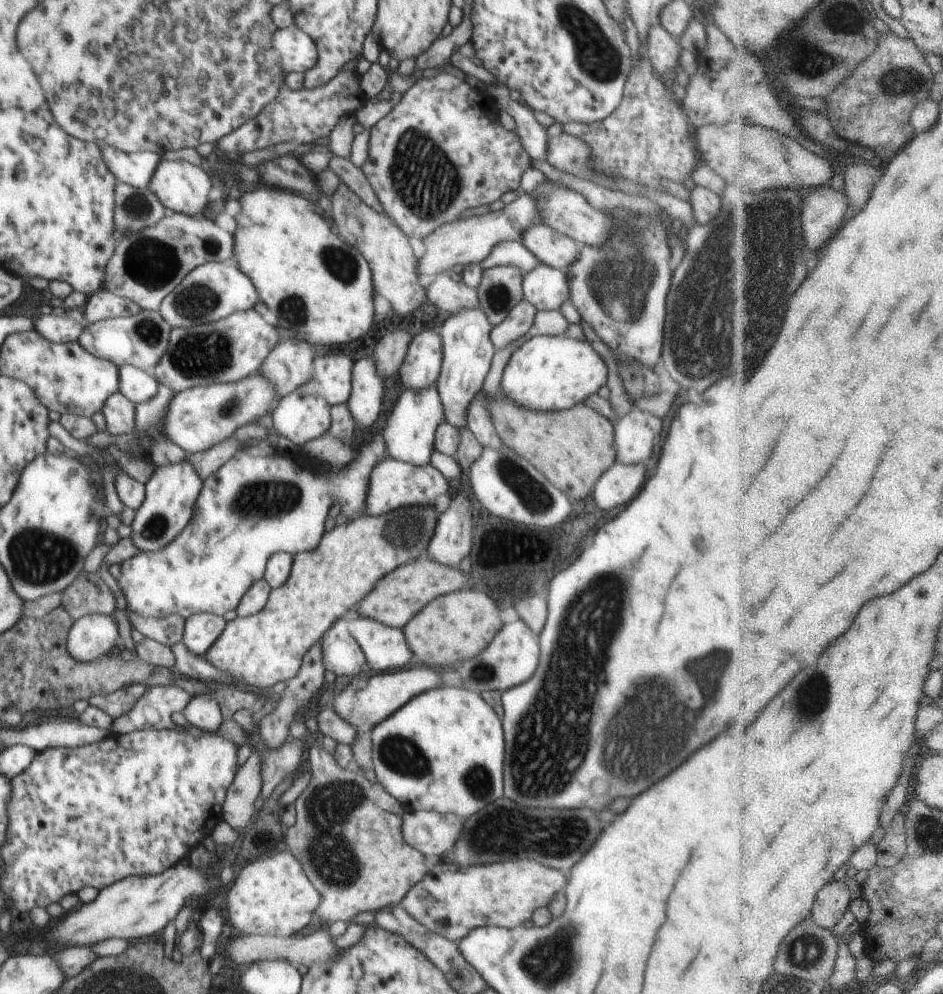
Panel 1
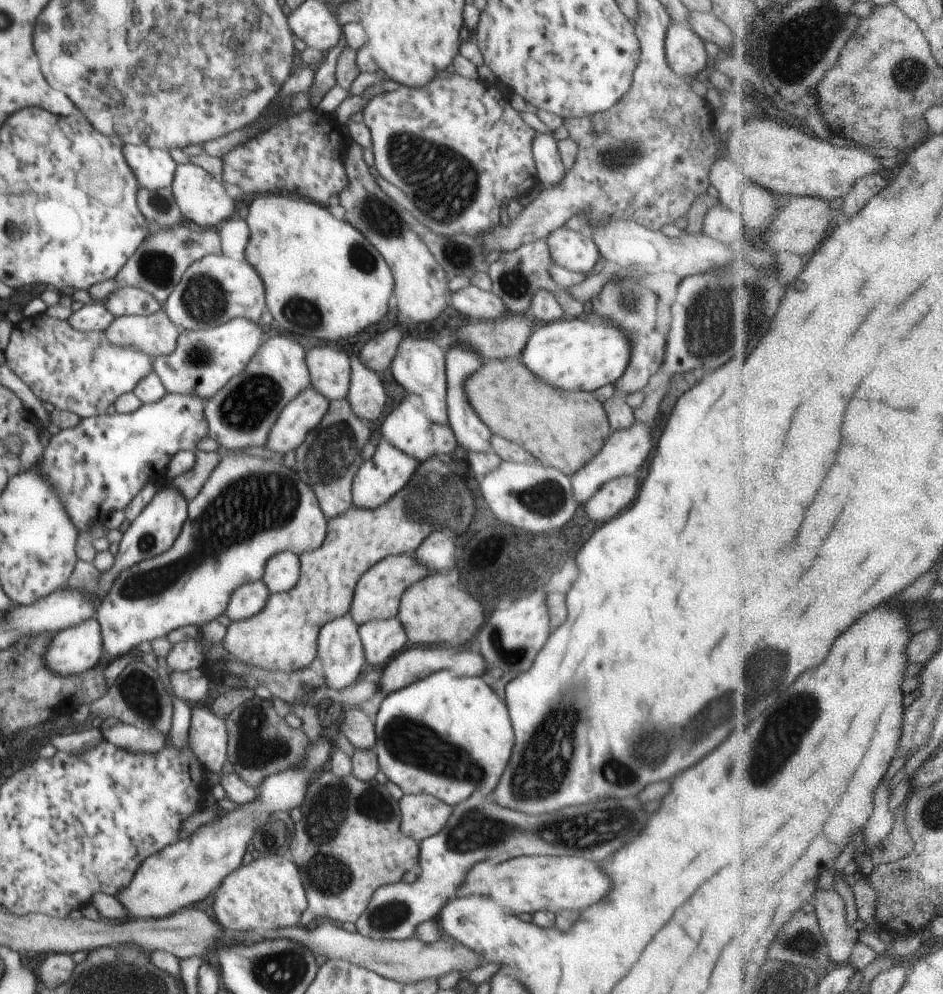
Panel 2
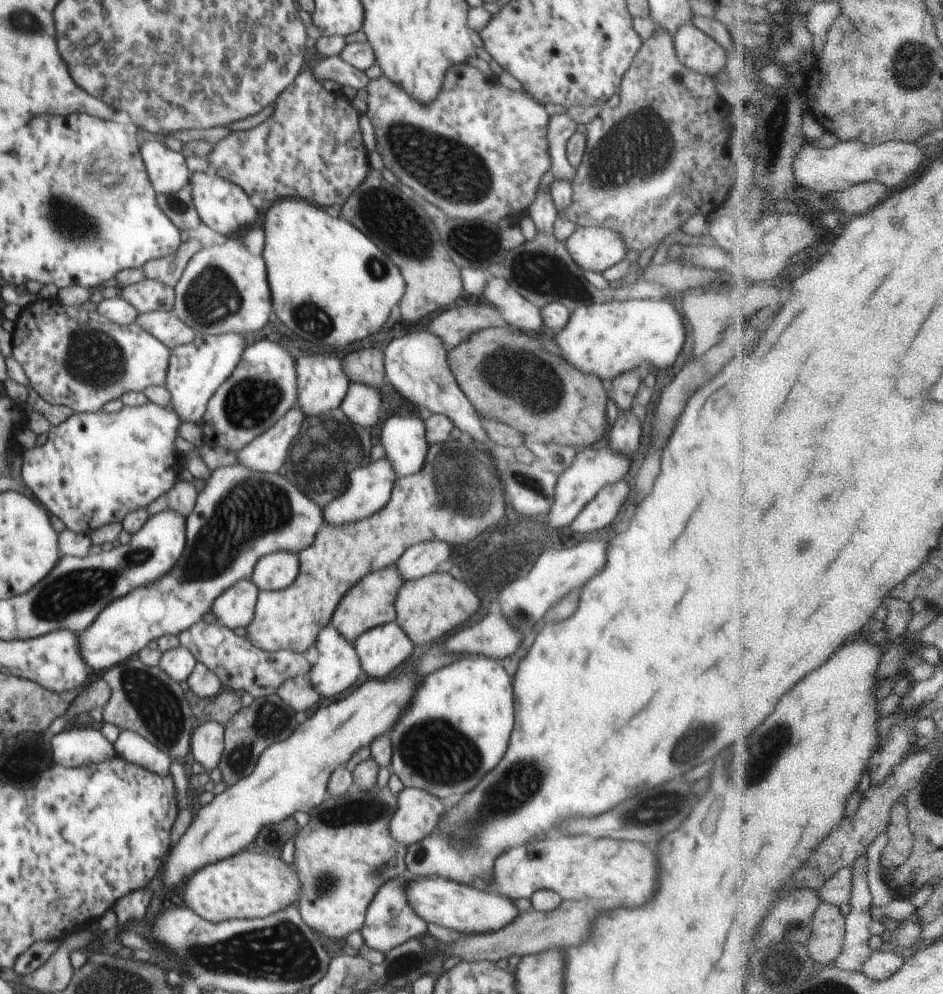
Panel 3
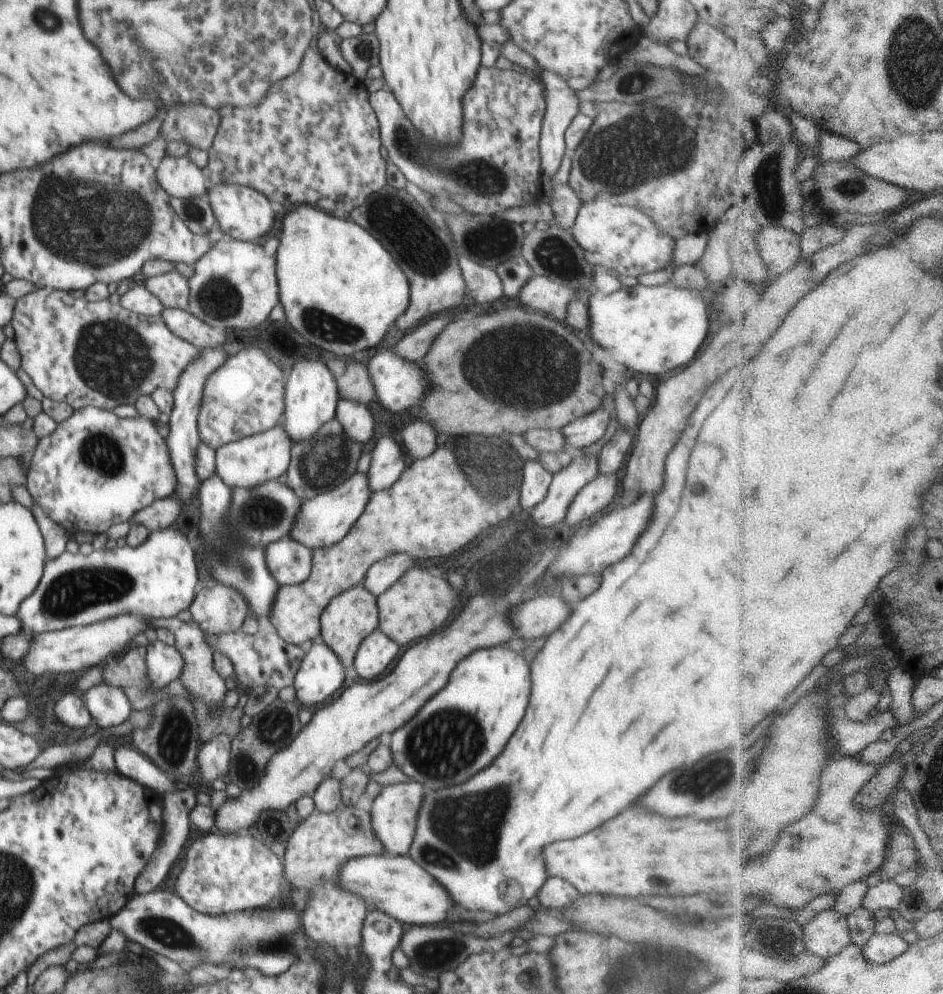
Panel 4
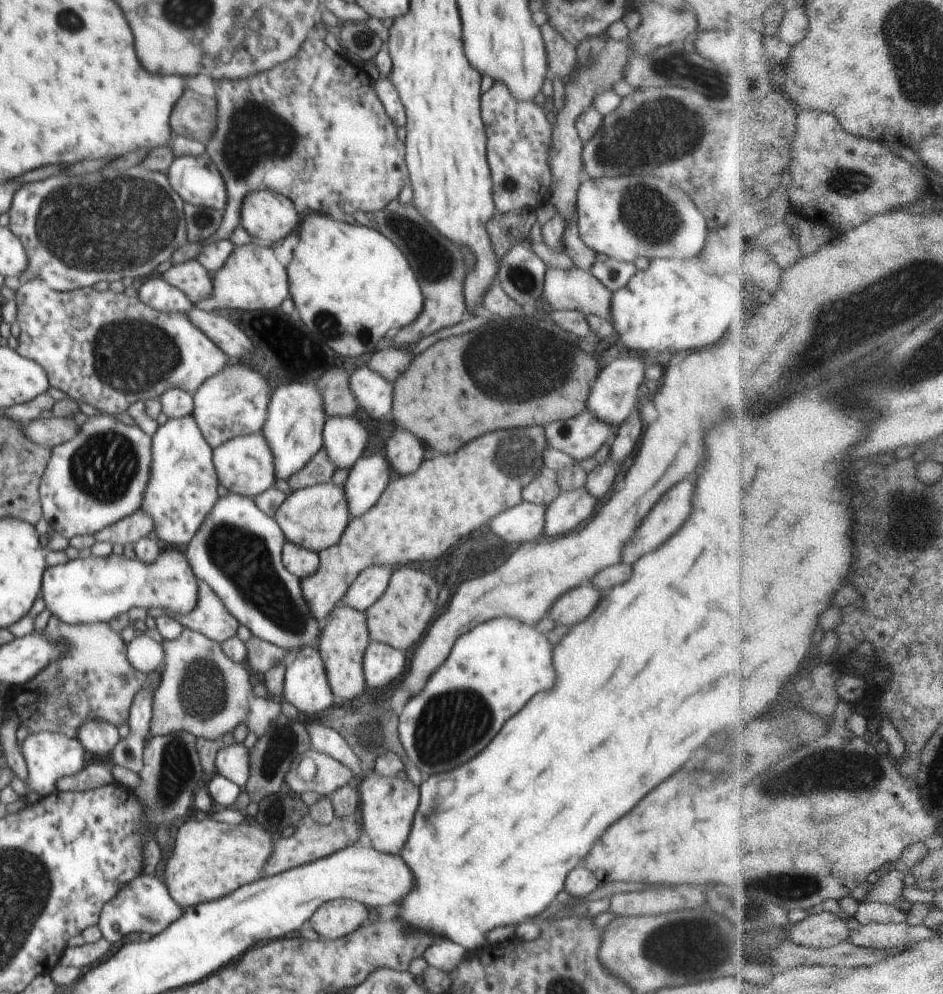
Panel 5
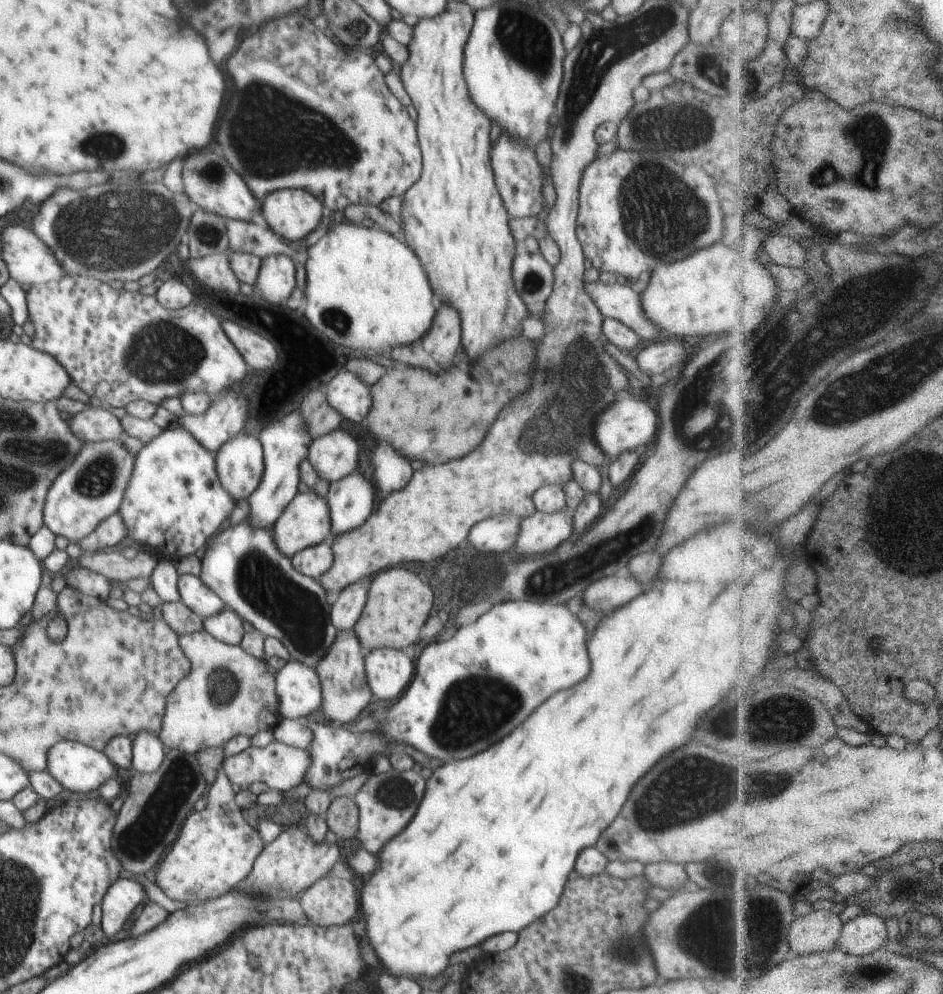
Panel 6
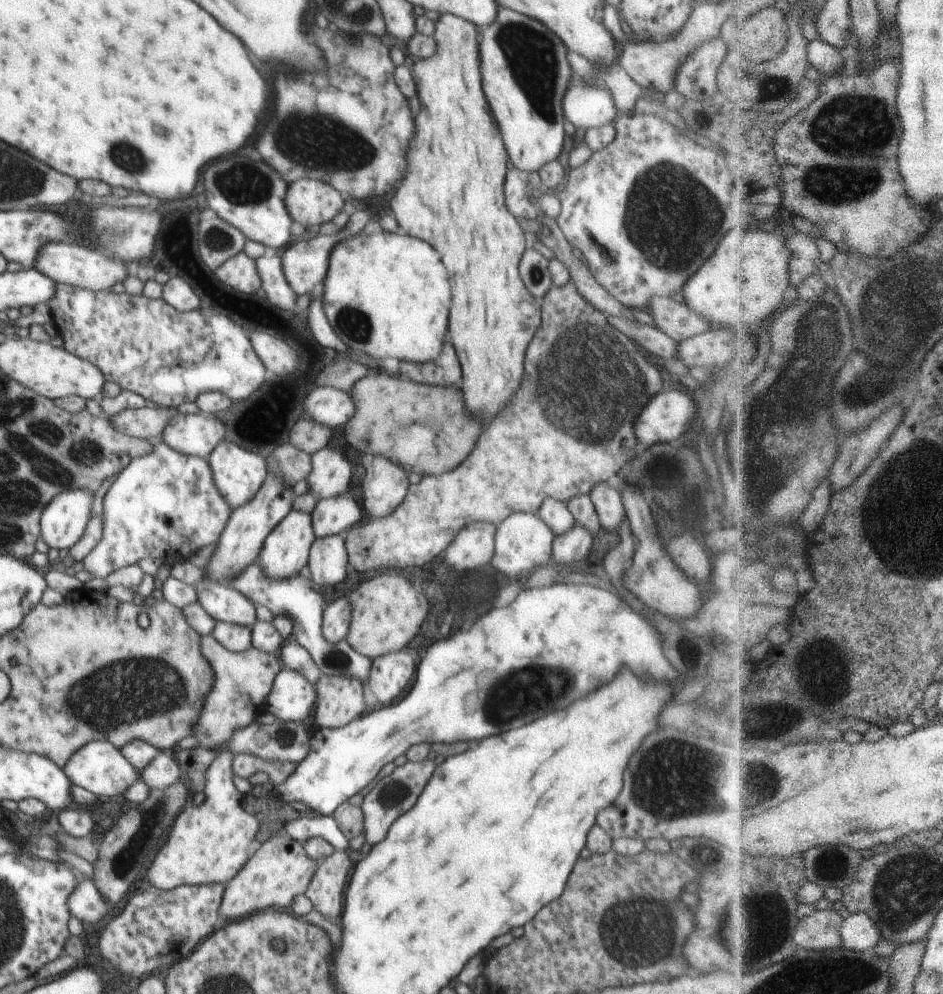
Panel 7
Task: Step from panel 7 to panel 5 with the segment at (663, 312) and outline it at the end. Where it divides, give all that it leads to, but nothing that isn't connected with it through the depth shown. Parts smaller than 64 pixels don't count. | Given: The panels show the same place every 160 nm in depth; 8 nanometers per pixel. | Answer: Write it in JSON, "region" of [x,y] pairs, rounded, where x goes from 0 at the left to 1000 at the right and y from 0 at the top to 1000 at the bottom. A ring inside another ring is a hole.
{"region":[[[581,268],[578,276],[577,290],[574,299],[585,308],[587,313],[613,313],[618,317],[630,317],[647,320],[649,293],[645,292],[626,273],[613,269],[603,272]]]}

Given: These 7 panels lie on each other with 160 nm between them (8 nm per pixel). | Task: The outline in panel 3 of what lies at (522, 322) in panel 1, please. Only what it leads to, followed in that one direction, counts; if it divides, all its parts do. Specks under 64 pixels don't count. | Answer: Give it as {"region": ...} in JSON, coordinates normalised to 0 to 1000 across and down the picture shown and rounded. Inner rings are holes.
{"region":[[[503,301],[484,305],[460,318],[454,332],[469,341],[475,352],[498,342],[503,335],[537,327],[521,309]]]}

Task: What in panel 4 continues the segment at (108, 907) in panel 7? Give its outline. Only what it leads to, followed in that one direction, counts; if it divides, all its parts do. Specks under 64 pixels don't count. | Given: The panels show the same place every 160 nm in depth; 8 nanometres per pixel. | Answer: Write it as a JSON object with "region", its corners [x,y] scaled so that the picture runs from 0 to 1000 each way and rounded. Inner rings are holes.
{"region":[[[160,894],[161,897],[142,898],[136,907],[123,919],[116,929],[119,935],[125,935],[134,941],[136,946],[147,948],[152,954],[165,958],[185,966],[195,976],[209,974],[242,973],[245,976],[269,975],[280,983],[295,983],[303,979],[317,967],[326,968],[332,963],[332,956],[327,952],[327,942],[318,932],[318,922],[308,910],[293,912],[277,919],[255,916],[242,921],[220,921],[199,911],[188,899],[178,895]]]}

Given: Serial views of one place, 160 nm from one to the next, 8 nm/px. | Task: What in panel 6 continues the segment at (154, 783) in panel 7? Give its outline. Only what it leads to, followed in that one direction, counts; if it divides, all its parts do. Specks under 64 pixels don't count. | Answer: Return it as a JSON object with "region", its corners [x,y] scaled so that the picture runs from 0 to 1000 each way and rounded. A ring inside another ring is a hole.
{"region":[[[148,735],[140,745],[139,771],[146,778],[164,778],[172,769],[176,753],[162,736]]]}

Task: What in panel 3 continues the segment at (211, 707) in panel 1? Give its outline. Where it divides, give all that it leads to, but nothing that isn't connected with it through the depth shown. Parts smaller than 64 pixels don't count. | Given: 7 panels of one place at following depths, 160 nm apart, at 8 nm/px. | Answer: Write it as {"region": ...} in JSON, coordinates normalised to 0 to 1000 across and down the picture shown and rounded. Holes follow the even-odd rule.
{"region":[[[231,725],[209,726],[203,738],[200,753],[206,765],[223,778],[234,766],[236,755],[236,728]]]}

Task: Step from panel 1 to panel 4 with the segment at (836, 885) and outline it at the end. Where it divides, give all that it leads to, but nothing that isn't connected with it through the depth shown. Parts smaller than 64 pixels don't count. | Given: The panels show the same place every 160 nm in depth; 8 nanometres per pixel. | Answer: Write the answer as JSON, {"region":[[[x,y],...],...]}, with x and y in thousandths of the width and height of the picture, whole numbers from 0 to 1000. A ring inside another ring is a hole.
{"region":[[[889,914],[872,918],[853,933],[854,952],[876,966],[893,960],[905,949],[900,923]]]}

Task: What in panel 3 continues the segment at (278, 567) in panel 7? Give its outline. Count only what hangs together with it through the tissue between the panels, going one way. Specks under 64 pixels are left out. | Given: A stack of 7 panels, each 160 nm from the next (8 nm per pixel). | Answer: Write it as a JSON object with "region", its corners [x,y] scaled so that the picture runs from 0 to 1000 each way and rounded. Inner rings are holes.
{"region":[[[409,460],[398,464],[393,463],[390,468],[375,473],[372,476],[371,488],[367,495],[341,510],[346,527],[366,528],[394,519],[414,505],[415,495],[421,481],[416,466]]]}

